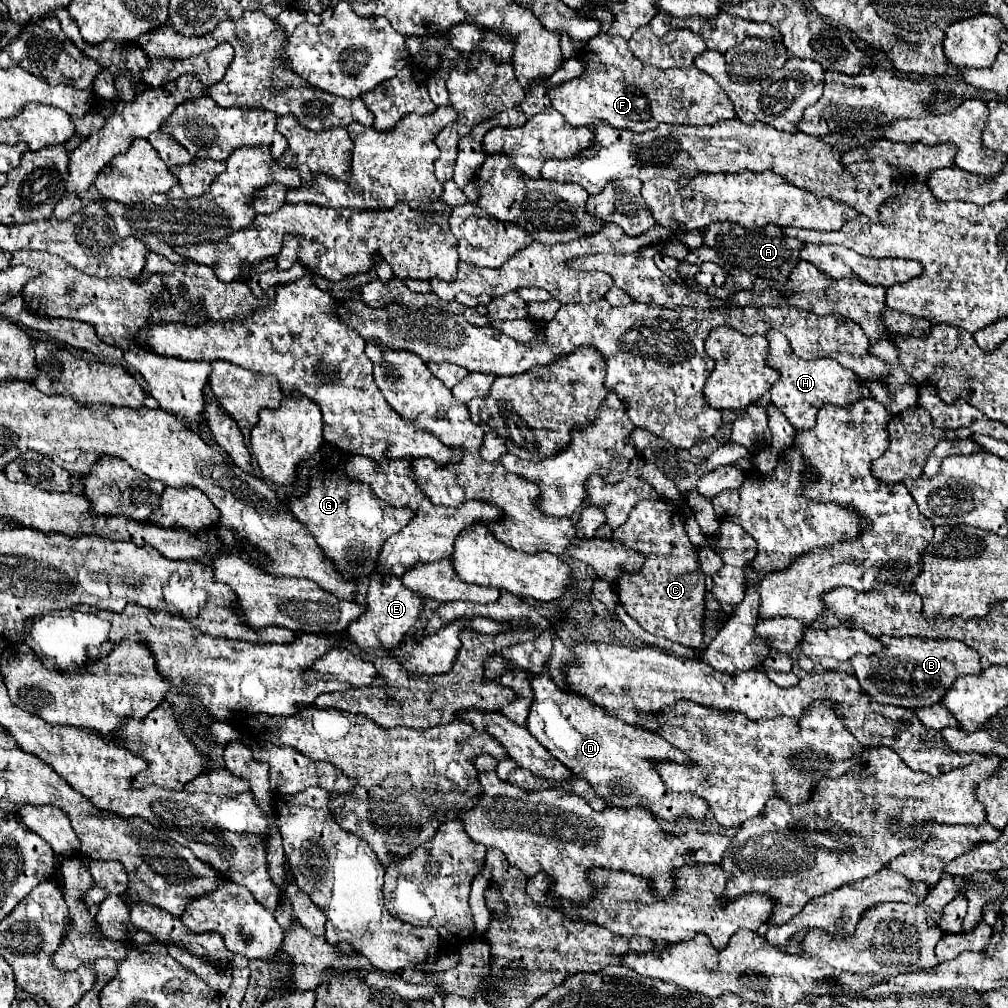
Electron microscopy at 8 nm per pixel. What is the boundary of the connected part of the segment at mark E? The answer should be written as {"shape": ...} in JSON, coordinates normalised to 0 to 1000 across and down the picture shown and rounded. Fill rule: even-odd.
{"shape":[[[368,570],[366,586],[364,586],[364,602],[368,602],[370,606],[360,608],[354,616],[350,616],[344,622],[344,632],[360,648],[366,648],[368,644],[392,644],[394,640],[398,640],[404,626],[412,620],[420,598],[418,598],[418,592],[410,590],[410,586],[400,584],[400,580],[394,572],[390,572],[390,570]]]}

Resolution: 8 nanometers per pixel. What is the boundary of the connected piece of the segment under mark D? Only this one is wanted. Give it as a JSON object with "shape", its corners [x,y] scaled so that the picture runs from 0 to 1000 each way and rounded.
{"shape":[[[543,668],[537,670],[525,670],[525,678],[529,684],[529,701],[525,705],[523,711],[523,723],[525,727],[543,743],[547,745],[563,763],[566,763],[568,767],[578,769],[588,783],[592,785],[592,789],[602,793],[602,799],[606,801],[642,801],[648,809],[656,811],[656,813],[697,813],[703,807],[703,801],[699,799],[699,793],[684,789],[684,787],[664,787],[654,771],[654,767],[648,763],[648,753],[650,755],[674,755],[684,759],[684,753],[678,745],[670,743],[666,737],[662,737],[660,733],[656,733],[652,727],[646,727],[642,723],[632,723],[624,717],[618,717],[616,713],[608,713],[604,709],[600,709],[594,701],[584,699],[584,695],[576,693],[570,688],[559,686]]]}

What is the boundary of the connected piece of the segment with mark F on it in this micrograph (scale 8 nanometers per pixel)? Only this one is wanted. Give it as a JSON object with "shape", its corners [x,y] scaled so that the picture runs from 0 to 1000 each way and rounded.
{"shape":[[[604,33],[592,35],[592,37],[584,39],[584,51],[578,49],[574,53],[574,59],[580,63],[578,74],[566,78],[566,80],[557,80],[543,90],[543,96],[547,98],[549,108],[553,108],[564,124],[586,126],[590,120],[602,120],[606,126],[638,132],[638,130],[650,128],[654,122],[691,124],[693,126],[693,124],[705,124],[705,122],[719,120],[719,118],[729,118],[729,110],[727,110],[723,96],[701,72],[693,70],[689,64],[680,66],[680,68],[668,66],[668,68],[652,70],[650,66],[636,63],[632,57],[628,57],[620,37],[610,37]]]}

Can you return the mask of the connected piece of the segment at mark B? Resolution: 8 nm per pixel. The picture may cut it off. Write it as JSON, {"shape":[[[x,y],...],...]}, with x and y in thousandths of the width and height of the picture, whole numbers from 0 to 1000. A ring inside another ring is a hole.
{"shape":[[[872,632],[876,646],[872,650],[848,650],[844,654],[846,668],[854,686],[870,697],[884,697],[892,701],[918,701],[934,695],[938,682],[949,670],[967,670],[973,666],[971,650],[953,636],[926,636],[906,632]]]}

